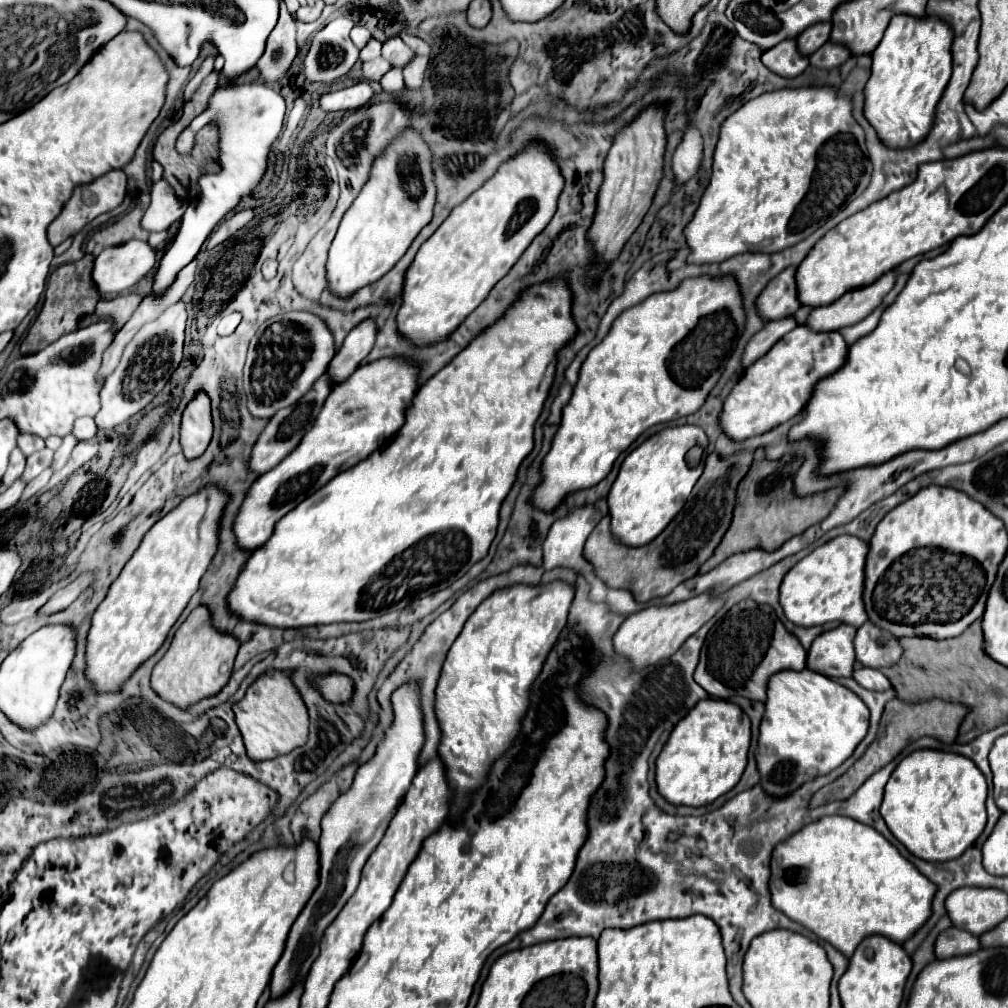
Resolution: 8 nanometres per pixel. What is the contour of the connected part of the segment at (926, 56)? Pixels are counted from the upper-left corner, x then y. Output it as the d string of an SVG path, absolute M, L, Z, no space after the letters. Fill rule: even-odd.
M893 17L877 51L873 51L871 77L865 85L865 119L875 127L877 137L889 149L915 147L933 129L937 103L951 79L951 39L953 33L937 17L915 19Z

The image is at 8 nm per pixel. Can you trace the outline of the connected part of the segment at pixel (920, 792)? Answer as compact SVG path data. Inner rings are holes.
M921 749L907 755L885 787L881 817L909 853L925 861L951 861L975 843L987 823L987 783L971 759Z

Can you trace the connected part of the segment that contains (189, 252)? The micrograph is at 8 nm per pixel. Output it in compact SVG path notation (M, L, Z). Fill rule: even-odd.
M247 83L247 85L227 85L219 87L217 93L213 95L209 107L205 113L201 113L193 119L191 127L203 128L207 123L215 121L221 131L221 171L213 175L205 175L201 179L201 195L197 201L189 205L185 215L181 217L181 225L173 241L167 245L155 273L153 273L153 285L149 295L165 295L165 291L171 287L175 281L177 273L193 261L193 257L199 253L203 241L209 237L209 233L215 229L215 225L231 211L237 207L237 203L249 195L259 181L263 179L267 171L267 161L269 161L269 151L271 145L277 141L281 129L283 129L283 119L285 119L285 99L275 93L271 87L263 83Z

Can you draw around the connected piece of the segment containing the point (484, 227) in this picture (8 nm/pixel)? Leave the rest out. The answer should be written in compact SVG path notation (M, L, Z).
M537 143L527 147L521 155L505 161L481 189L457 205L439 225L439 229L419 247L413 263L405 271L401 307L395 317L399 335L403 335L415 347L429 347L433 343L445 341L465 321L465 317L485 301L493 285L509 273L533 237L547 227L553 211L557 209L561 183L563 179L561 171L557 171L555 159L549 155L545 145Z

